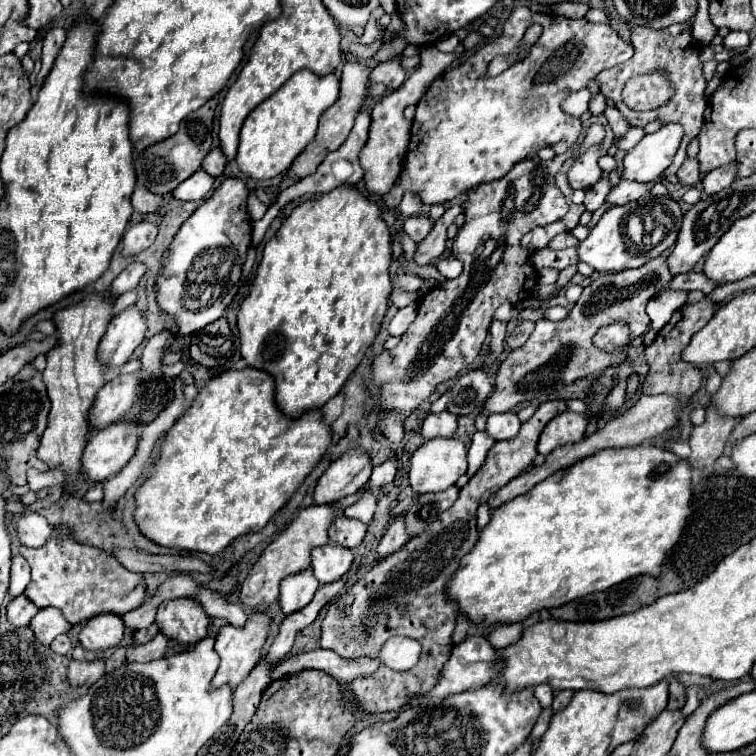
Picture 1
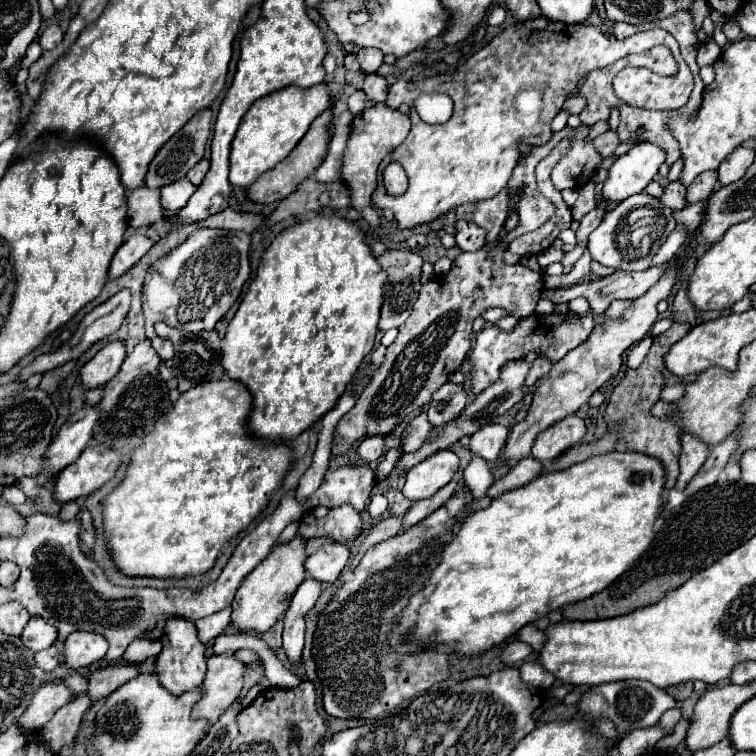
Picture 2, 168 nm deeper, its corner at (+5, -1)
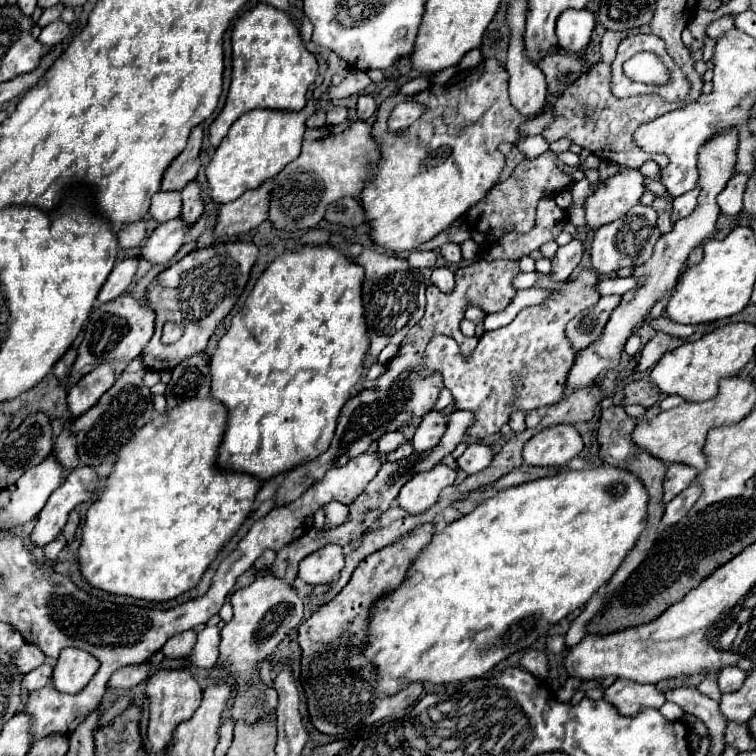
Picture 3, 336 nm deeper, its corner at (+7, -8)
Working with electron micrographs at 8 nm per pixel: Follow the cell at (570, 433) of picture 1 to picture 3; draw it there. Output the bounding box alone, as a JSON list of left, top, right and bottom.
[523,424,583,468]

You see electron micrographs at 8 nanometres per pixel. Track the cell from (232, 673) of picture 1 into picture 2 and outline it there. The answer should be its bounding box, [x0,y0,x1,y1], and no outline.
[191,655,245,733]

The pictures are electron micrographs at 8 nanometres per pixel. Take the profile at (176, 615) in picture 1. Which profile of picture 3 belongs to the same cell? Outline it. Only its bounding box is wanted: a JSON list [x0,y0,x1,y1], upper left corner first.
[147,668,201,754]

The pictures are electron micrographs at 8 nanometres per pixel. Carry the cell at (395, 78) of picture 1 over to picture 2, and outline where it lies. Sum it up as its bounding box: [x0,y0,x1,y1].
[363,73,387,103]

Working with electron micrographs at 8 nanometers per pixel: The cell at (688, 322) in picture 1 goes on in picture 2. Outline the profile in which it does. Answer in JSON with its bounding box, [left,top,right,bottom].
[605,323,691,507]

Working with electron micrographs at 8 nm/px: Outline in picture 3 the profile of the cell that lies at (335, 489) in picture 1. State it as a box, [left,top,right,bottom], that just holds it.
[377,430,405,454]

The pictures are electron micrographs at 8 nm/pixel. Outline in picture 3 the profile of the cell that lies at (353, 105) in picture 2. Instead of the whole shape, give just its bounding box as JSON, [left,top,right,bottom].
[327,106,349,124]

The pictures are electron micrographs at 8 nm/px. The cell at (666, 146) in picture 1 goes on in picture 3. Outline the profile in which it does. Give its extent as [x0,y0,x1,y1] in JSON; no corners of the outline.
[585,168,645,230]

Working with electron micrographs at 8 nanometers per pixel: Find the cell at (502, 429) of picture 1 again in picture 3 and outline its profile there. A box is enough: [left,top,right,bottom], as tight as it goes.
[457,444,495,474]

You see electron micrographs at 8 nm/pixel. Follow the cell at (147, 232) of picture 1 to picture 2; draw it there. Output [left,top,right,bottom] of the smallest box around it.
[109,233,153,279]

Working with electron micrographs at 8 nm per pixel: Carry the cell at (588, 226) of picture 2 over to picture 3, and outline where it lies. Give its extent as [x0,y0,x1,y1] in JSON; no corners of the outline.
[551,238,583,280]

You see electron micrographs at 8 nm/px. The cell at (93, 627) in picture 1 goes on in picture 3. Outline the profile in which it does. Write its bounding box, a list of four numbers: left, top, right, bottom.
[53,648,99,694]

